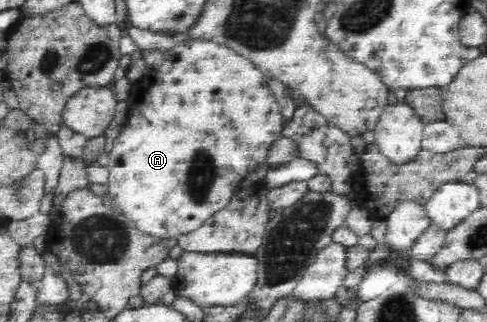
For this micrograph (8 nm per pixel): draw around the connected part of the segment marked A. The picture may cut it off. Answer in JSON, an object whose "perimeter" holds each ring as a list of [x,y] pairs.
{"perimeter":[[[189,40],[164,53],[164,59],[154,69],[144,70],[136,83],[135,92],[128,96],[129,116],[119,134],[114,138],[108,161],[108,195],[113,198],[113,208],[124,214],[140,232],[163,239],[178,239],[203,226],[207,218],[229,204],[231,197],[241,188],[240,183],[257,166],[266,162],[268,149],[281,136],[284,122],[275,95],[260,70],[244,56],[215,42]]]}

